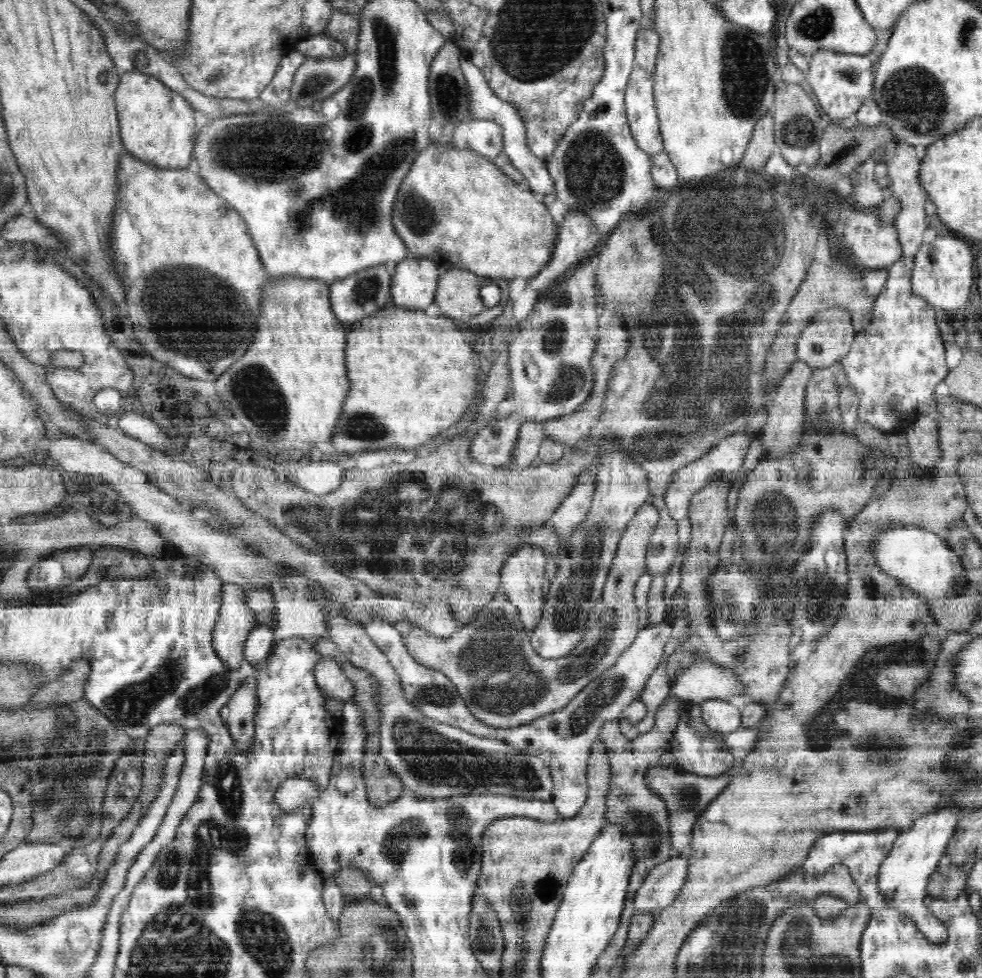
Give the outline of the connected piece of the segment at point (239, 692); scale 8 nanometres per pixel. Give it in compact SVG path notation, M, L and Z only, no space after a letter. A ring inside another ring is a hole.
M246 678L221 710L222 719L238 750L248 750L254 740L255 716L258 710L256 689L256 681Z

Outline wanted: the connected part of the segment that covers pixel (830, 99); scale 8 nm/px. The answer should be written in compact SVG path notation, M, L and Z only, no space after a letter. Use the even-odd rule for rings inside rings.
M818 50L809 59L805 76L813 90L814 99L820 102L832 121L855 115L873 93L872 62L868 55L842 54L833 50Z

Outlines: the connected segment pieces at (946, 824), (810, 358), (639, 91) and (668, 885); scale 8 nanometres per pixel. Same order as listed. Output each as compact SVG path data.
M954 804L930 814L922 814L907 831L897 836L891 852L880 866L878 888L888 907L898 909L904 917L915 922L919 931L932 943L943 943L948 938L948 931L944 923L927 909L924 898L927 896L929 879L945 856L961 812L962 808Z
M834 306L828 310L820 311L800 333L795 344L795 357L798 361L806 362L812 371L833 368L833 365L837 362L840 363L843 357L848 354L855 337L855 329L849 310Z
M634 64L625 90L625 111L633 141L650 157L663 151L654 98L654 77Z
M671 857L657 865L636 892L633 904L637 912L662 910L672 904L688 876L688 858Z

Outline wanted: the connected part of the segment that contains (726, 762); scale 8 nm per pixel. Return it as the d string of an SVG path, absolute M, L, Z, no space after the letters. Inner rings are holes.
M690 712L680 715L669 748L675 762L686 772L698 776L718 778L736 766L735 758L723 743L723 734L712 732L710 736L700 736L689 727Z

